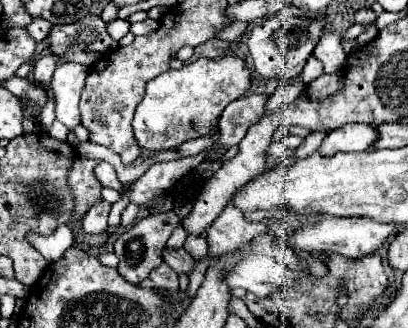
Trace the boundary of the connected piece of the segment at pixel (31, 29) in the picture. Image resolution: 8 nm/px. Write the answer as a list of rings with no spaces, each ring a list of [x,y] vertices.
[[[36,18],[30,26],[26,26],[26,32],[28,32],[36,42],[42,42],[42,40],[48,36],[50,28],[52,28],[50,22],[44,22],[42,18]]]

